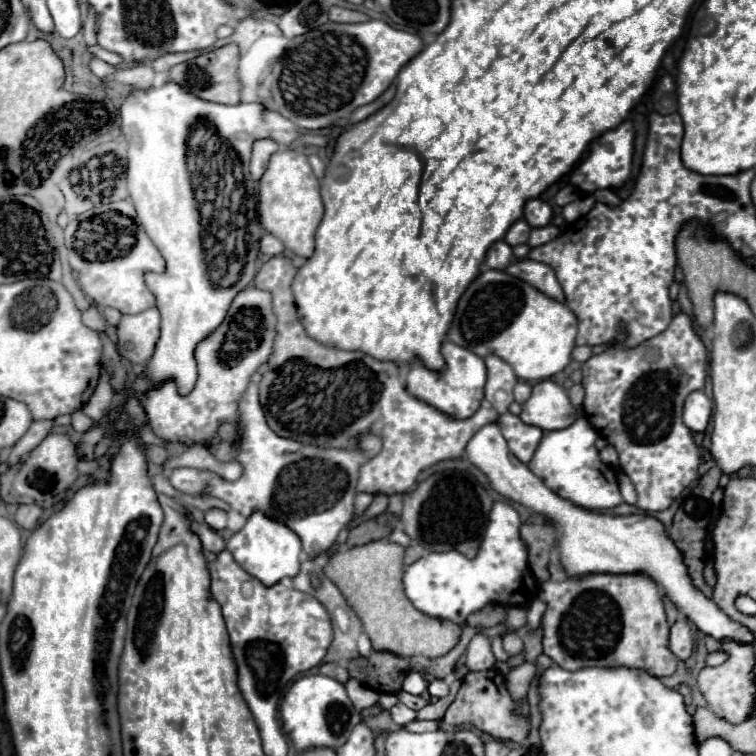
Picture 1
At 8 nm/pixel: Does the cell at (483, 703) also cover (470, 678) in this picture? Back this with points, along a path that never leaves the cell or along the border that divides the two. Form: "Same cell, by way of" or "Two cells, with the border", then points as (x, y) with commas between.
Same cell, by way of (478, 698)

